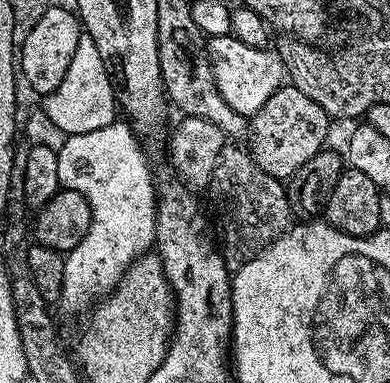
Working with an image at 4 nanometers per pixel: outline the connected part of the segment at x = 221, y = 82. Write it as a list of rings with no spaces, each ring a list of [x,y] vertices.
[[[232,33],[216,38],[208,37],[205,49],[217,82],[217,92],[221,92],[225,104],[229,104],[233,112],[244,116],[256,114],[261,104],[265,104],[265,100],[269,100],[269,96],[273,96],[273,92],[277,92],[284,85],[283,59],[274,49],[249,48],[249,44],[241,44],[241,40],[237,40]]]

